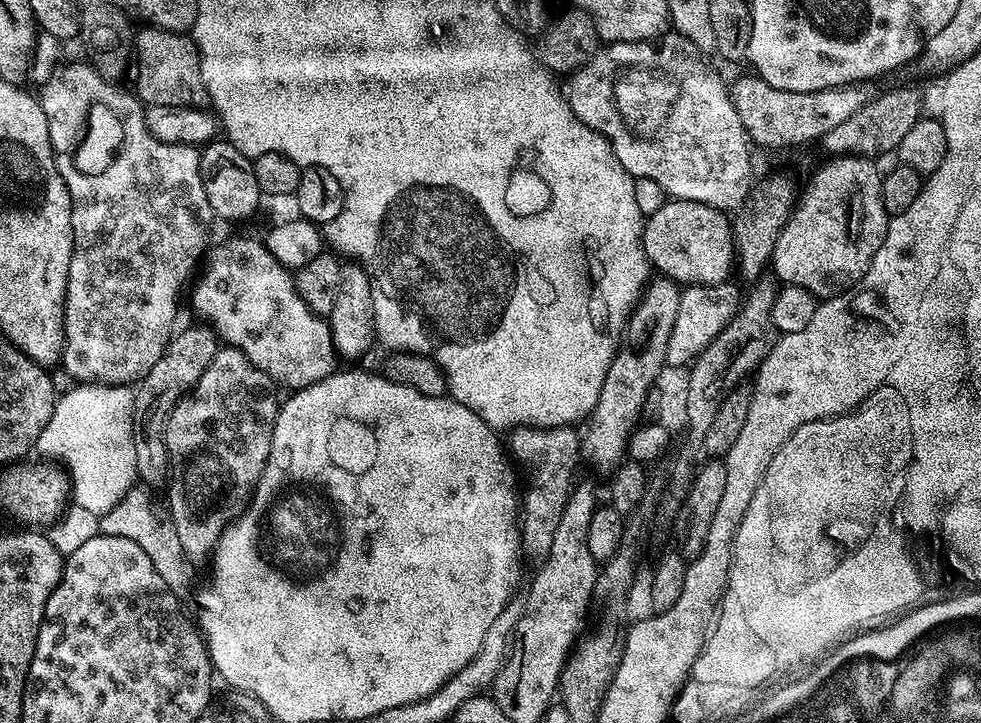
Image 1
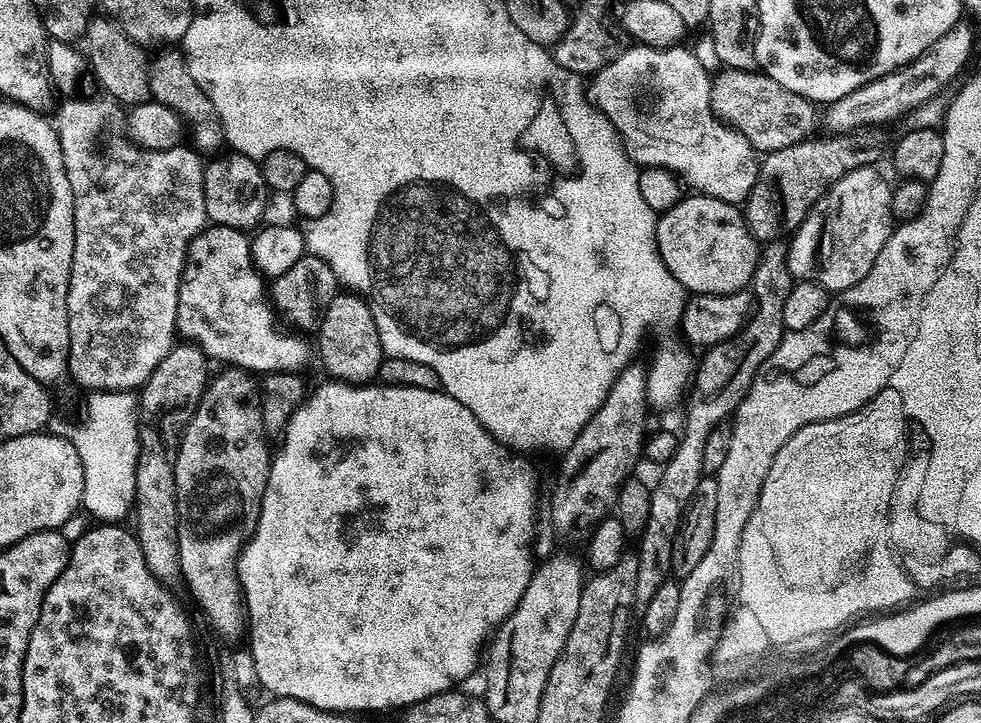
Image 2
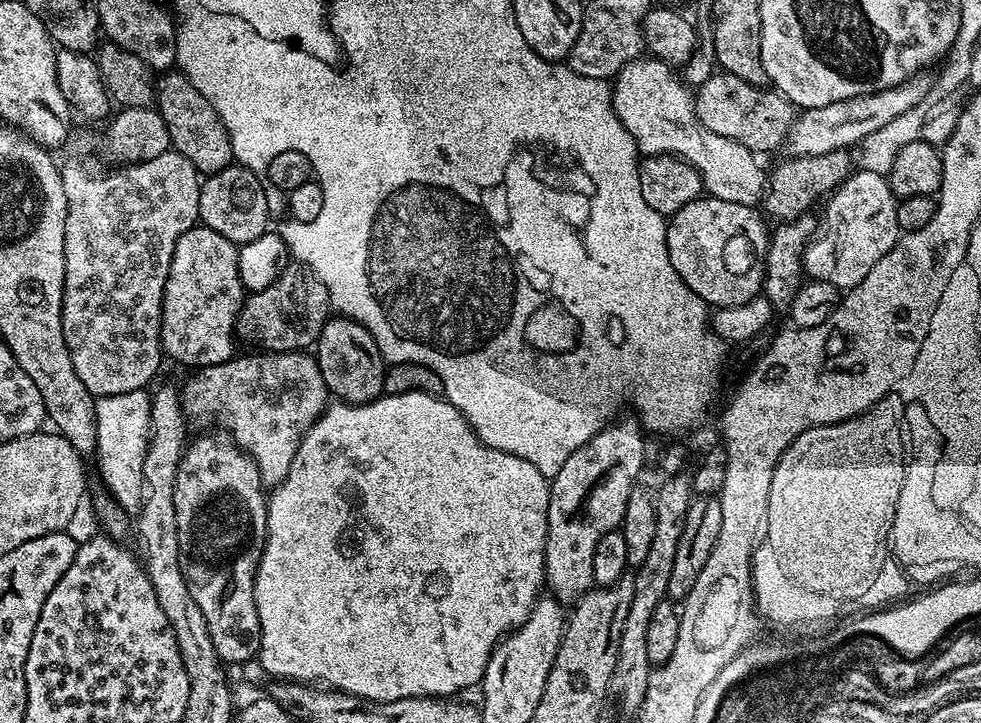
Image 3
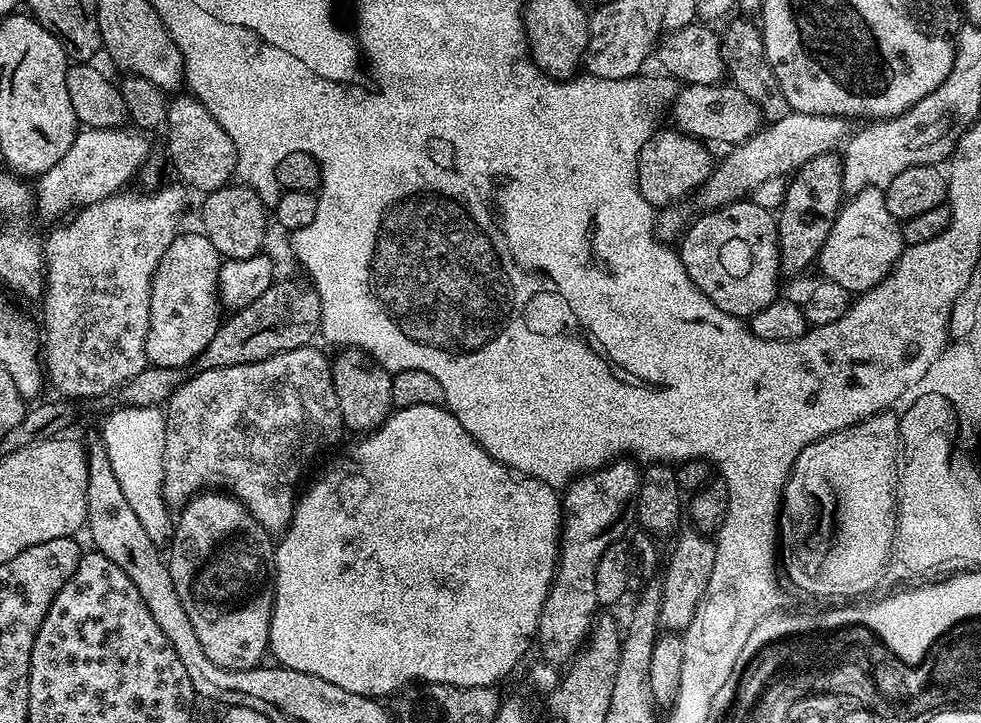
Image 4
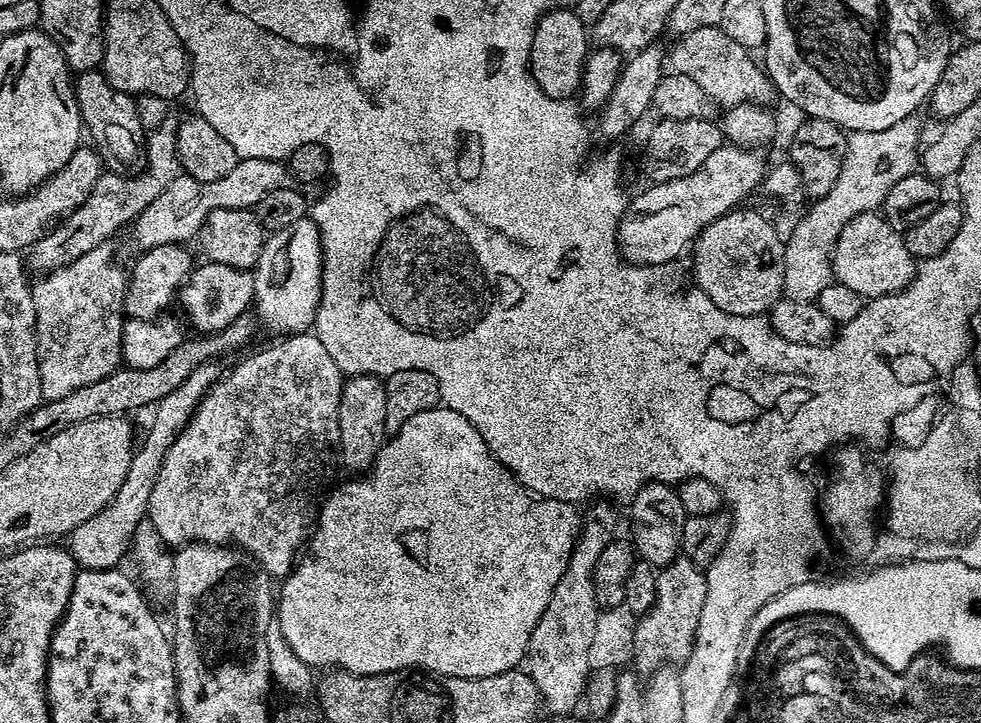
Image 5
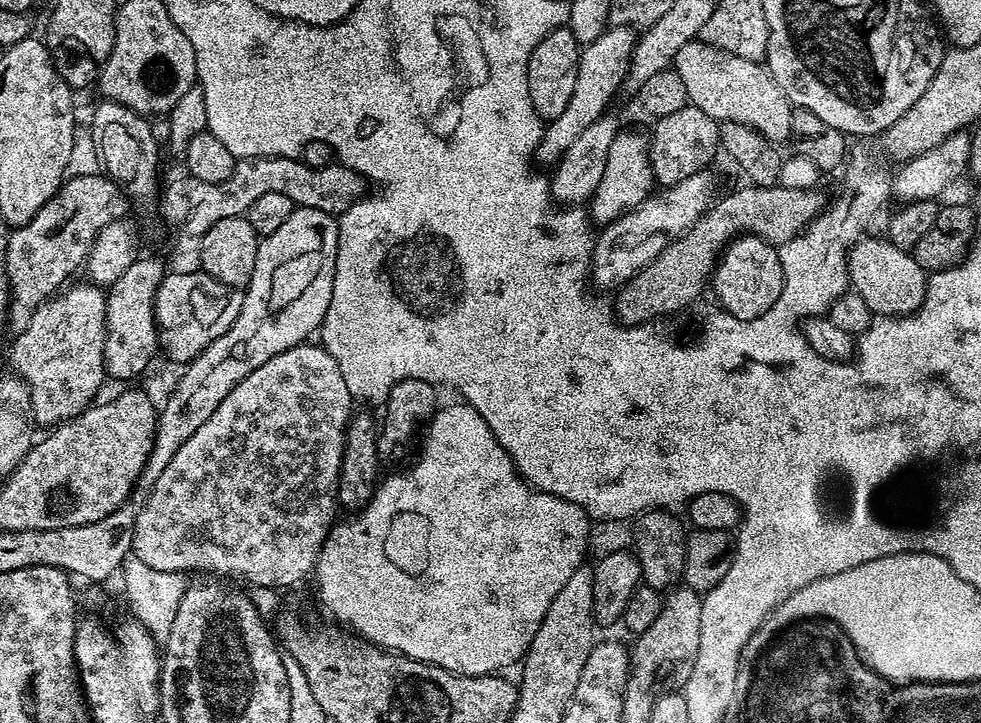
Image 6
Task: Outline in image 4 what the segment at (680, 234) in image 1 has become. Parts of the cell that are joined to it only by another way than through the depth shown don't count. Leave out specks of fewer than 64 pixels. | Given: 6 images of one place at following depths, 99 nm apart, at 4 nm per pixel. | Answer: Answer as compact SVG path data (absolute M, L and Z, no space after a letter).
M745 198L737 200L735 204L726 204L722 208L714 208L705 211L704 216L700 216L696 221L689 223L685 227L682 235L679 237L678 255L682 266L686 270L686 274L694 282L694 286L698 286L698 290L702 290L702 294L706 294L706 298L710 298L710 302L714 302L714 306L718 306L718 310L722 310L727 316L733 318L751 318L758 310L762 310L766 306L770 306L770 302L777 299L776 283L782 280L780 271L780 248L776 245L776 216L769 209L752 203L751 199Z

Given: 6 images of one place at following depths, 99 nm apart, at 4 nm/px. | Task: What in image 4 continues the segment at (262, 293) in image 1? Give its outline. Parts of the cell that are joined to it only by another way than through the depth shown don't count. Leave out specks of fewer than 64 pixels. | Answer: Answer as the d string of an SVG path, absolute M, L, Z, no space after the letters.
M181 231L174 238L174 242L170 242L170 246L166 250L166 254L162 254L162 258L158 262L158 270L152 276L152 293L150 294L150 326L148 327L148 337L146 338L146 354L148 362L154 368L178 368L187 369L187 364L191 365L198 358L198 354L202 354L202 350L206 350L206 346L210 346L210 340L214 338L214 334L220 329L222 323L222 305L218 295L220 286L220 266L222 257L218 250L214 250L214 242L210 242L210 238L205 236L203 231L196 232Z

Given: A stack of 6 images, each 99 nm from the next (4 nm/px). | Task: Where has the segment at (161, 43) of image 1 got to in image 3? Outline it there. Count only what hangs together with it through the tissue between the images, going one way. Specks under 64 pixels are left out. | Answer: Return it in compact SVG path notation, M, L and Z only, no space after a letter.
M168 70L161 76L164 77L156 80L156 104L166 122L166 130L170 130L172 148L181 152L201 174L211 174L228 167L233 163L232 147L228 137L228 128L222 122L219 112L214 110L214 106L210 106L210 102L206 102L206 98L202 98L202 94L198 94L198 90L194 90L194 82L186 78L183 72Z

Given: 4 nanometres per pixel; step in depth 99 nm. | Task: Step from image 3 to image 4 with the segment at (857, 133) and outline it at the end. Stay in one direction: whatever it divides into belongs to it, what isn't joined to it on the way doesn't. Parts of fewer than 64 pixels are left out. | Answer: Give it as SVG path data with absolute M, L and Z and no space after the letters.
M789 111L786 118L773 120L749 140L735 145L724 161L717 163L708 181L698 190L701 209L722 208L726 204L735 204L745 199L762 182L779 176L787 177L795 173L810 158L818 158L818 154L836 152L847 141L850 135L849 121L843 116L823 116L822 114L806 114Z

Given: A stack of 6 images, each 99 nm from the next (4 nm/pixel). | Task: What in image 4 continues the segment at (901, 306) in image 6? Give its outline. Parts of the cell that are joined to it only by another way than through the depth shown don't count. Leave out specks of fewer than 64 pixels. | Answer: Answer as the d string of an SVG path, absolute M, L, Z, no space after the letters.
M867 188L855 193L841 207L826 242L820 248L818 267L824 271L823 279L838 282L838 286L850 294L869 292L892 273L905 247L901 221L886 210L883 191Z

